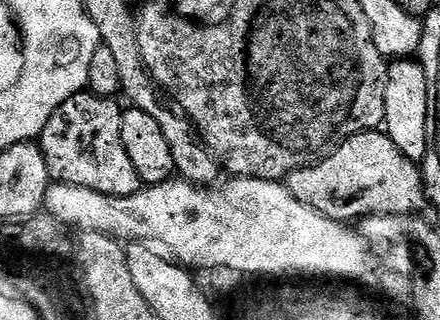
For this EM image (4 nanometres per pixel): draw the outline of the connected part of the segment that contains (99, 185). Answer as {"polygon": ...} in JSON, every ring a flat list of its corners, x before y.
{"polygon":[[82,91,67,99,67,103,60,105,55,115,47,119,39,144,43,159,47,159,47,171,54,182,87,187,87,191,99,191,112,197,135,195,143,188,139,171,135,171,127,156,127,147,123,147,123,109,117,103,112,97,97,97]]}

